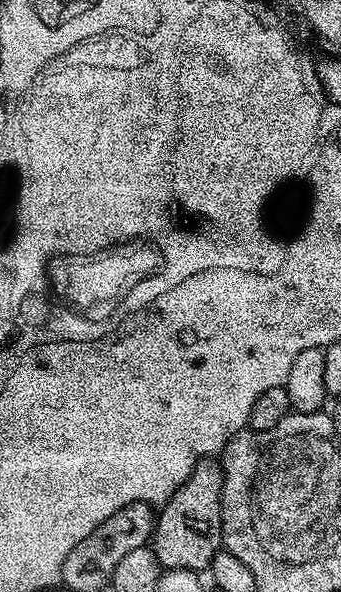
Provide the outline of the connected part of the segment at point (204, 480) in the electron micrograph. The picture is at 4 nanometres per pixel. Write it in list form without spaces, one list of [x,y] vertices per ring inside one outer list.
[[[210,455],[197,462],[191,475],[168,499],[168,504],[181,505],[185,513],[177,513],[170,519],[167,514],[156,514],[155,528],[151,533],[151,548],[156,553],[159,563],[165,569],[191,569],[194,571],[208,570],[213,563],[213,556],[222,548],[221,544],[221,488],[225,486],[225,470],[216,456]]]

